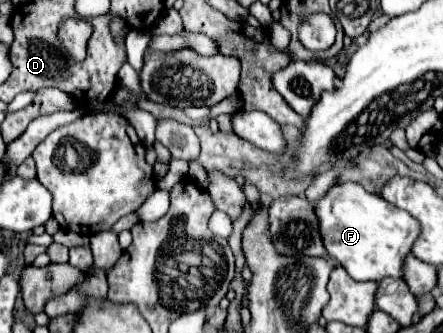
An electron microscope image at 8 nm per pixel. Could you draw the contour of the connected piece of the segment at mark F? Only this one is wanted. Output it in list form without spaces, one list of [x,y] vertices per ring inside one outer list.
[[[360,183],[332,185],[328,193],[316,203],[320,219],[320,233],[324,247],[352,279],[356,281],[382,281],[384,277],[402,277],[404,261],[412,253],[412,245],[420,233],[418,221],[380,195],[368,193]]]

